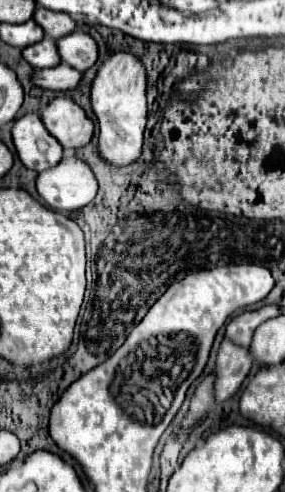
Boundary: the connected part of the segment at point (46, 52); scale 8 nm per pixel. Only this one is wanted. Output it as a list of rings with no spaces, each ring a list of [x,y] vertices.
[[[44,37],[44,41],[26,47],[26,49],[22,51],[22,55],[24,55],[24,59],[26,59],[34,69],[46,69],[46,67],[54,67],[54,65],[60,63],[58,49],[56,49],[56,45],[54,45],[54,39],[50,39],[50,37]]]

